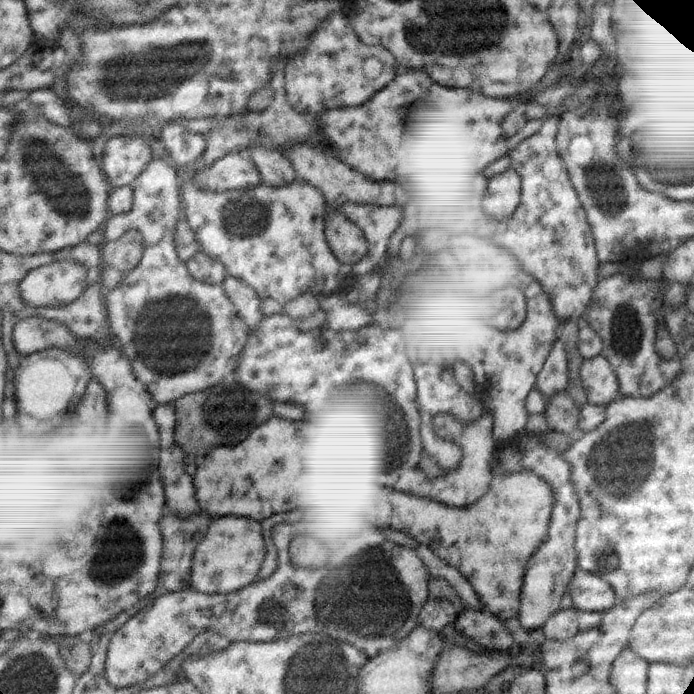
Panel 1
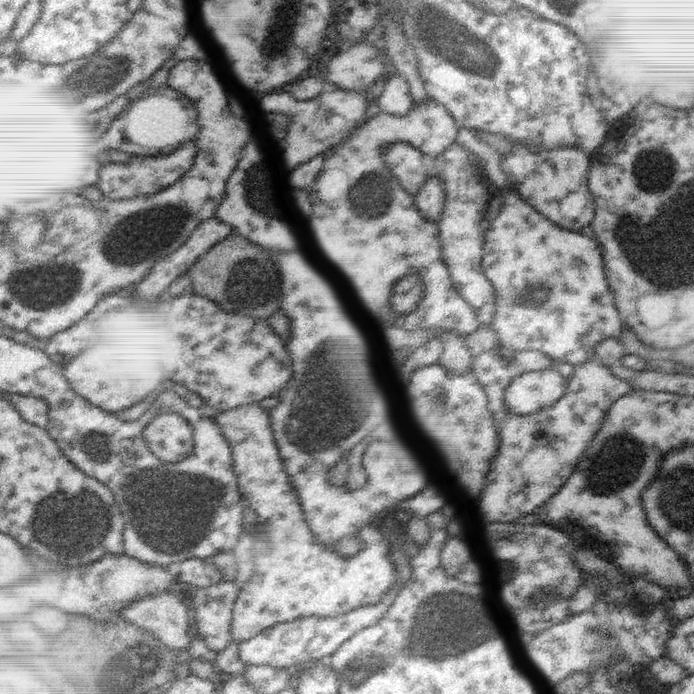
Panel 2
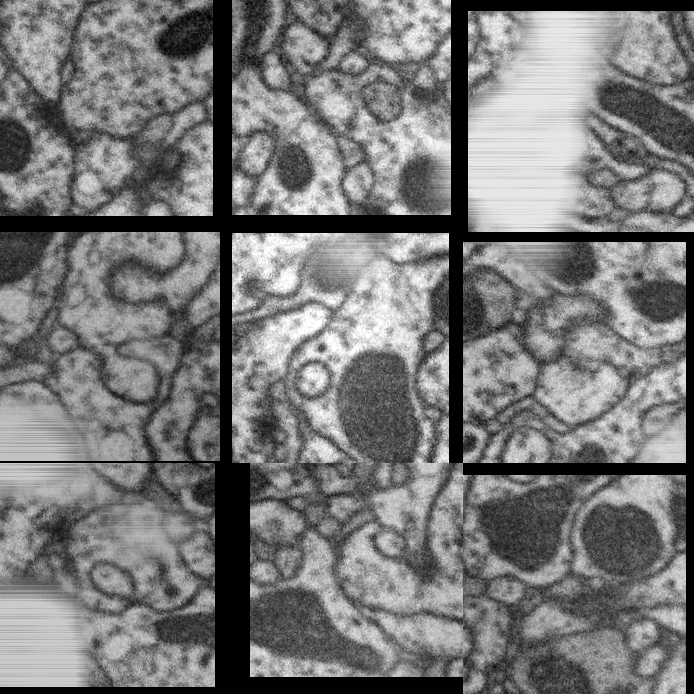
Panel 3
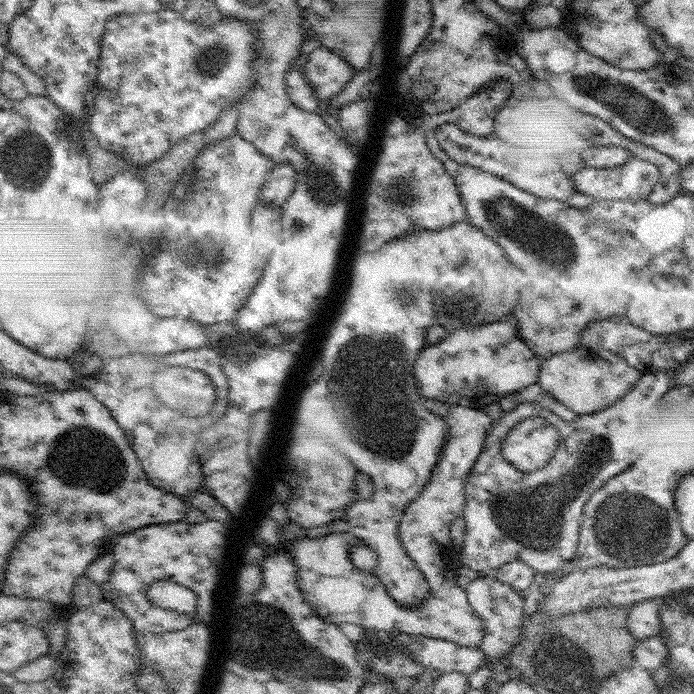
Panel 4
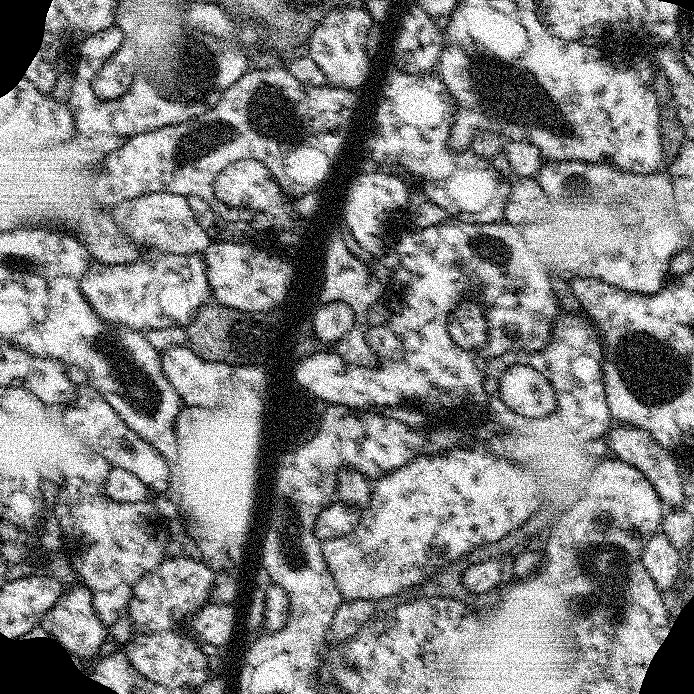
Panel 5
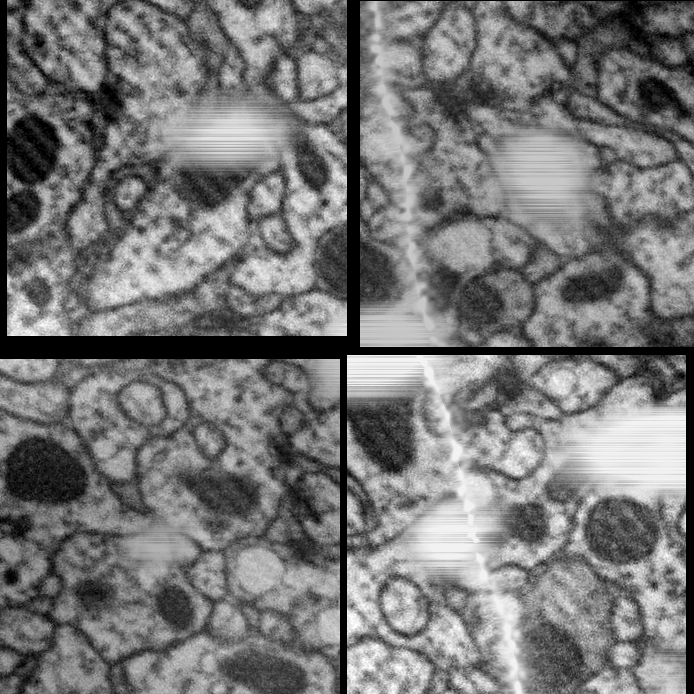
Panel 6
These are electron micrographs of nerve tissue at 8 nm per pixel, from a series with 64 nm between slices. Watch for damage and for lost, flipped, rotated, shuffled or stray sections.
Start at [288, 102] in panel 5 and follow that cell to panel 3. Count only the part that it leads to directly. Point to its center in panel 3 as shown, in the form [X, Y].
[521, 530]

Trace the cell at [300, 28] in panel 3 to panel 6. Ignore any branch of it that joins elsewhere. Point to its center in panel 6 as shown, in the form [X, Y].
[318, 77]

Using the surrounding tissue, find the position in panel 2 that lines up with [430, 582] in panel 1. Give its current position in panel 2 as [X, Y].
[225, 549]

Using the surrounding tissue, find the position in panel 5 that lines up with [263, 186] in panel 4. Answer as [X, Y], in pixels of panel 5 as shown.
[344, 532]

